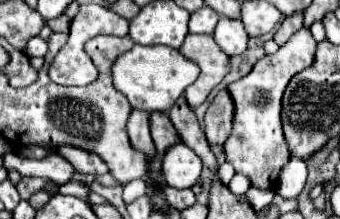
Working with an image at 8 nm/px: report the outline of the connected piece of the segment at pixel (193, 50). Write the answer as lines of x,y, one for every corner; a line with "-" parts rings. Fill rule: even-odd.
189,34
183,42
183,46
179,48
179,52
201,68
199,78
185,90
187,104
191,108
197,108
199,104
205,102
209,92
225,78
225,74
229,70
229,58
215,44
213,36
207,36
207,34
203,34
203,36

